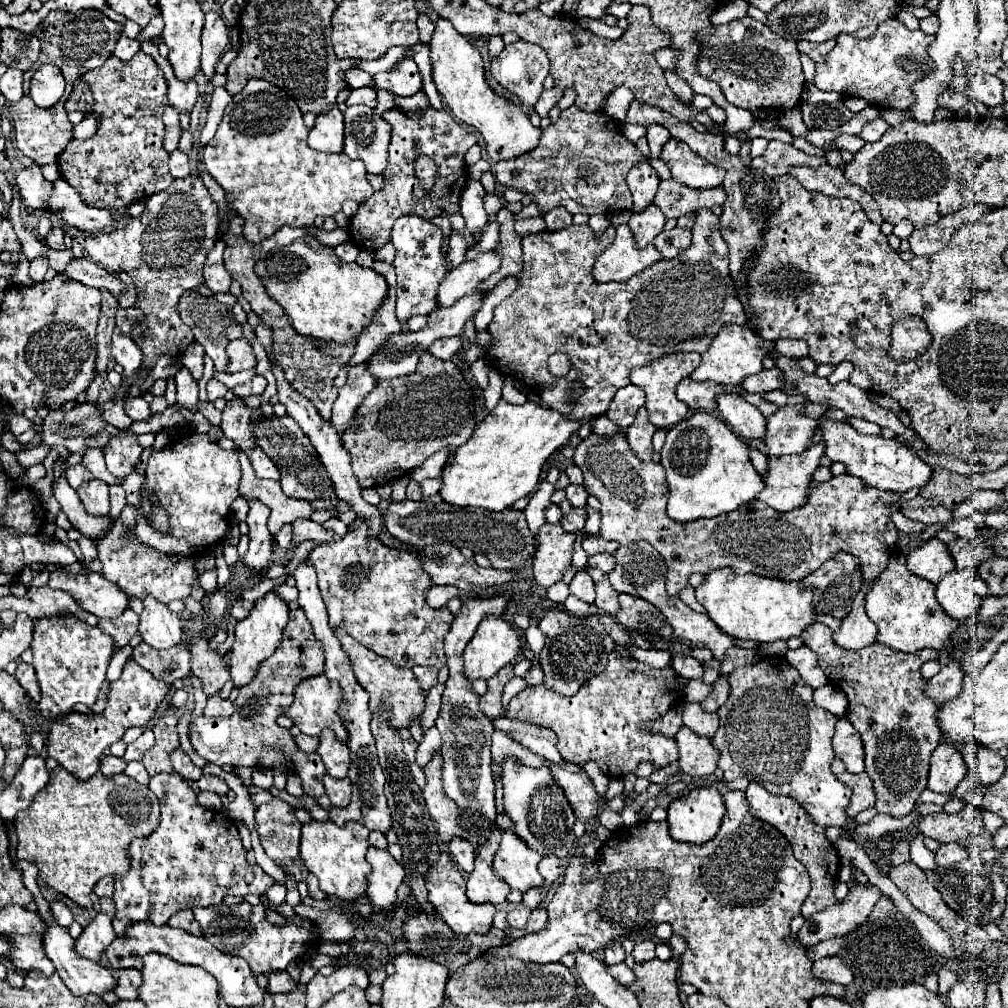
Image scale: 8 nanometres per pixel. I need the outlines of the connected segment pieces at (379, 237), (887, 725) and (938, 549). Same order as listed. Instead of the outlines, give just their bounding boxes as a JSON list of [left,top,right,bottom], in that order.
[[348,108,476,252],[800,622,940,818],[906,538,954,584]]

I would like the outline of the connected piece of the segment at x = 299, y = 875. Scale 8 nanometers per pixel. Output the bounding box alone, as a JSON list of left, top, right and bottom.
[256,798,308,882]

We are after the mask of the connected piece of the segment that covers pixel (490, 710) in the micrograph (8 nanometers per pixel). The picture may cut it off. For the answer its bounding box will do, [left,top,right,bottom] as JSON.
[480,666,514,718]

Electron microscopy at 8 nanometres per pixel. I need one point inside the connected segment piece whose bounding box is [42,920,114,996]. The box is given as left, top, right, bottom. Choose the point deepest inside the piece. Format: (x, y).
(82, 976)

